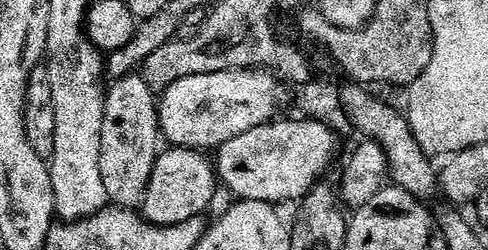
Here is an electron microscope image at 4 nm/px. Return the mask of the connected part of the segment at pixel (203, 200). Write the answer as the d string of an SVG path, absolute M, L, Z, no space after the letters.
M186 147L165 150L157 155L154 173L148 182L148 191L142 200L142 214L149 223L160 227L178 225L182 221L201 218L212 203L218 187L218 175L205 156Z

